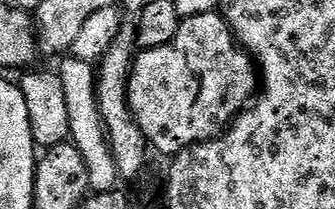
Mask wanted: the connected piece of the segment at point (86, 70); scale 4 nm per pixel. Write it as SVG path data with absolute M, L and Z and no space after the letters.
M72 56L64 57L61 61L63 62L57 67L57 73L65 93L70 141L79 148L87 164L90 189L94 193L112 193L116 189L116 182L119 182L119 175L101 123L101 114L98 112L96 69L92 63L79 61Z

